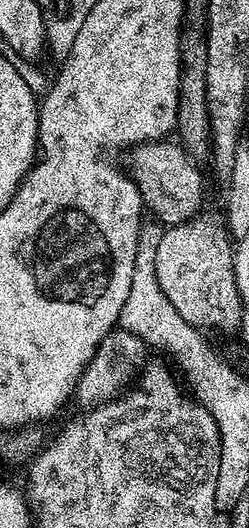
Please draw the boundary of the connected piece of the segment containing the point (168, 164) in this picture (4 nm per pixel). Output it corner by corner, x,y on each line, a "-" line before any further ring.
146,141
143,145
133,145
126,153
126,172
138,187
145,206
155,220
168,227
191,221
201,212
200,204
204,201
204,177
199,167
192,162
195,160
189,156
183,144
173,141

